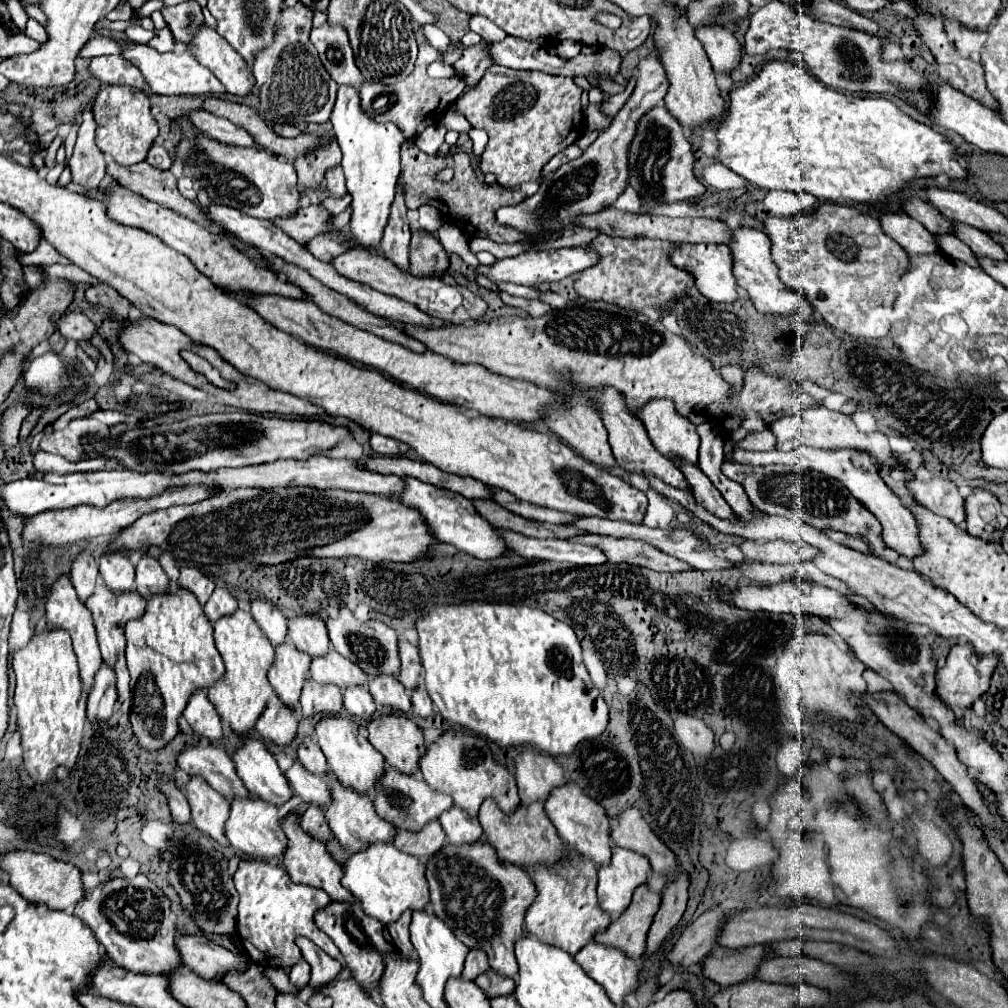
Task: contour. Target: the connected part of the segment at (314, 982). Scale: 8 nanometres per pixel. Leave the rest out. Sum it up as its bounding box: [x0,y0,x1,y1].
[296,936,342,992]

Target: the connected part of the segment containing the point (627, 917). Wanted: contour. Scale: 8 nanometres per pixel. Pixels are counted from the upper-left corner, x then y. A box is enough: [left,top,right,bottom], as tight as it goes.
[594,884,660,960]

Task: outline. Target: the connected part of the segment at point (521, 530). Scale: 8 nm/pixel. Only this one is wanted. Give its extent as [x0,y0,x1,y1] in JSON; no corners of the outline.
[474,502,588,540]

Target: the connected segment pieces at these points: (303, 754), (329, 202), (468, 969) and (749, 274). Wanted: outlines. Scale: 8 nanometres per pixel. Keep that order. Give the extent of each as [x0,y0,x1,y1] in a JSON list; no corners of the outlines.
[[298,738,328,776],[322,192,350,214],[462,950,488,980],[728,226,812,320]]

